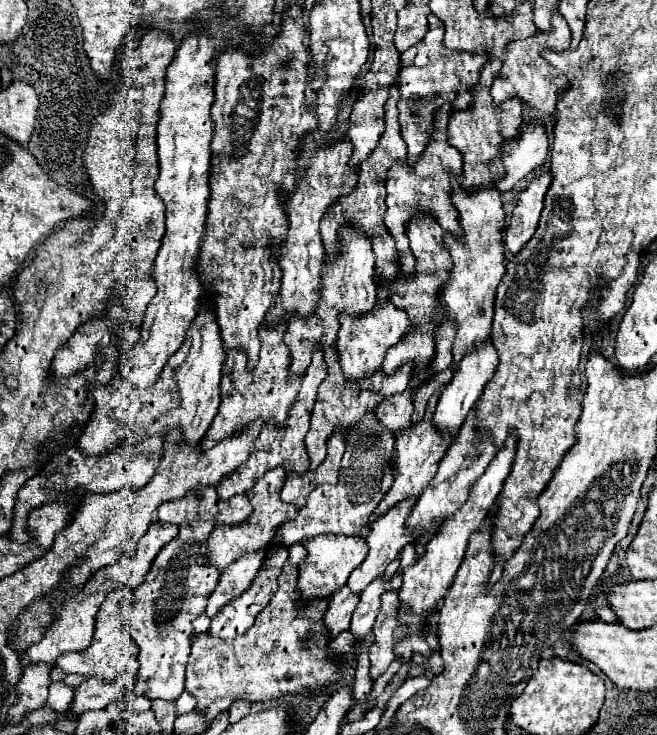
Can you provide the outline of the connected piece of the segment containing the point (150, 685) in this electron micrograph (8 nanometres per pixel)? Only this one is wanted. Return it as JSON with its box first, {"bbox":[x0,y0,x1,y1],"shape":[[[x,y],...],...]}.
{"bbox":[124,522,220,702],"shape":[[[192,522],[180,526],[178,536],[170,540],[154,558],[146,580],[132,590],[134,600],[128,604],[124,620],[130,636],[140,648],[140,672],[134,692],[148,700],[174,702],[184,692],[184,672],[194,636],[192,622],[204,614],[204,606],[208,604],[220,576],[220,572],[202,566],[206,540],[212,528],[212,522]]]}

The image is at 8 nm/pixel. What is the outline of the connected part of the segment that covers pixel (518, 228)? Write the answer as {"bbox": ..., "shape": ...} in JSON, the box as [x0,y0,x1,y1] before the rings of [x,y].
{"bbox":[504,172,552,254],"shape":[[[544,172],[540,178],[532,180],[526,190],[520,192],[518,204],[512,212],[510,226],[506,230],[506,240],[504,240],[506,248],[512,254],[520,252],[522,246],[534,236],[542,206],[544,206],[544,196],[546,196],[550,182],[552,182],[552,174]]]}

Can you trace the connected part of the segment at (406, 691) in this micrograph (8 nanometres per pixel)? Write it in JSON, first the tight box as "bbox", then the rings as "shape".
{"bbox":[386,676,430,714],"shape":[[[426,676],[406,680],[406,682],[404,682],[404,684],[398,688],[398,696],[392,696],[392,702],[388,702],[386,712],[394,714],[394,712],[396,712],[396,706],[400,706],[400,702],[404,702],[406,698],[410,698],[414,692],[418,692],[418,690],[426,688],[428,684],[430,684],[430,678],[426,678]]]}

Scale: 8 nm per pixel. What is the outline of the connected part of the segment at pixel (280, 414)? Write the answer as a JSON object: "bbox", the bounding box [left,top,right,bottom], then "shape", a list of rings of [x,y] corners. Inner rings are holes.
{"bbox":[198,326,300,452],"shape":[[[262,326],[260,332],[262,332],[262,350],[260,350],[260,362],[254,372],[246,370],[248,356],[242,350],[228,350],[224,370],[222,370],[222,382],[220,382],[220,408],[206,436],[202,438],[202,444],[198,446],[200,452],[210,450],[212,446],[216,446],[228,436],[244,432],[258,418],[264,424],[274,420],[278,428],[286,426],[288,410],[300,390],[300,382],[288,380],[288,346],[284,344],[286,326],[276,326],[270,330]]]}

